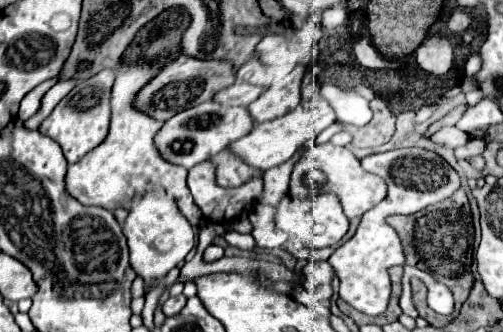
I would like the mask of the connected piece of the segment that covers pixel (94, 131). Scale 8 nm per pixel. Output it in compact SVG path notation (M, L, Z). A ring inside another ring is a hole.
M101 70L99 74L77 82L73 90L55 106L55 110L41 122L39 132L53 138L69 164L81 160L89 150L99 146L109 132L109 88L113 86L113 72Z

